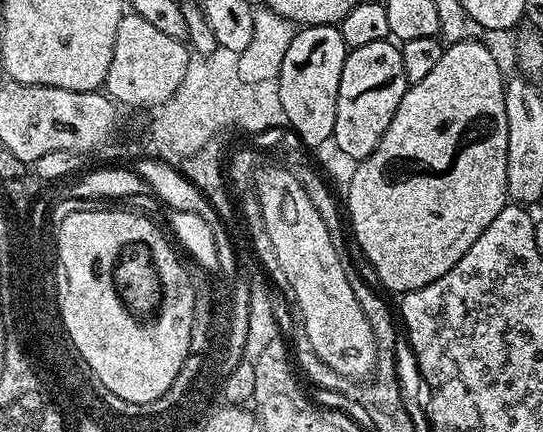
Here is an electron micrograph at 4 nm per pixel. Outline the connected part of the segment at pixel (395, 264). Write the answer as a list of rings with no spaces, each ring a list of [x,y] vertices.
[[[465,41],[446,45],[443,56],[439,59],[435,69],[424,80],[412,83],[405,91],[403,100],[399,100],[399,108],[395,108],[395,116],[391,116],[391,124],[387,124],[387,132],[383,132],[383,140],[366,158],[358,161],[355,168],[355,176],[351,177],[347,185],[349,195],[343,198],[343,202],[349,205],[349,222],[353,225],[353,238],[357,241],[359,249],[365,253],[371,269],[377,273],[377,278],[389,290],[394,290],[397,296],[410,294],[413,290],[423,288],[435,280],[442,278],[483,236],[487,224],[499,216],[499,212],[510,201],[509,189],[507,188],[507,104],[505,103],[506,79],[501,78],[501,66],[497,58],[484,46],[485,42]]]

